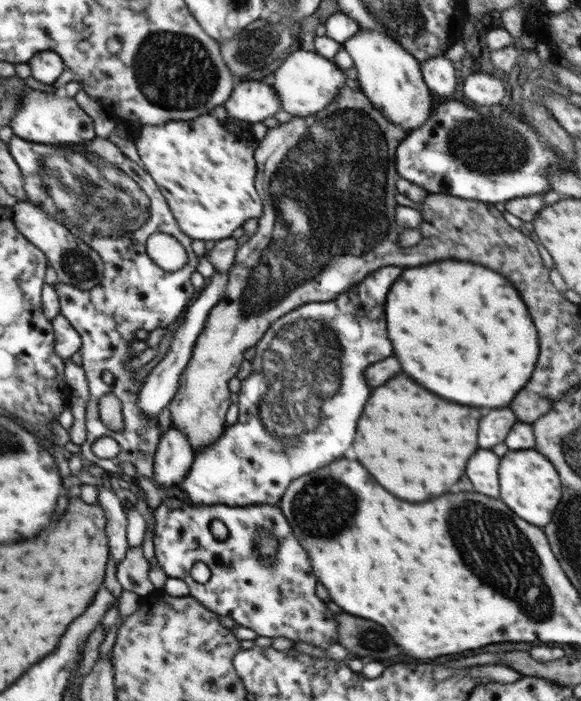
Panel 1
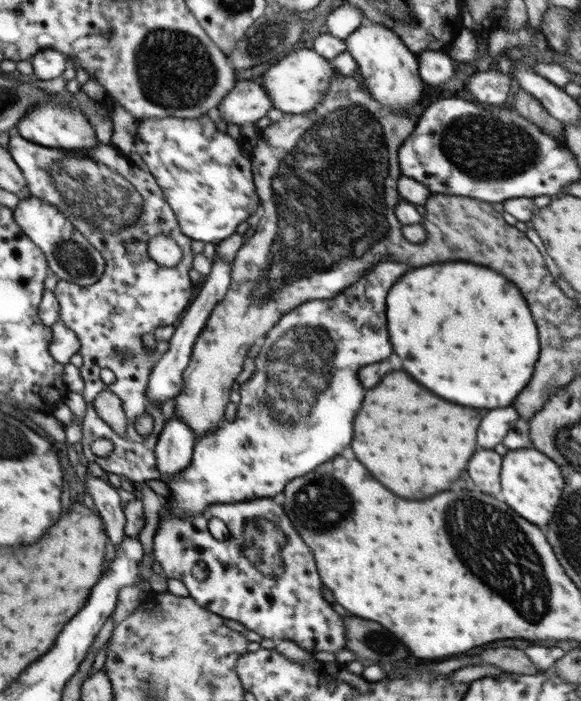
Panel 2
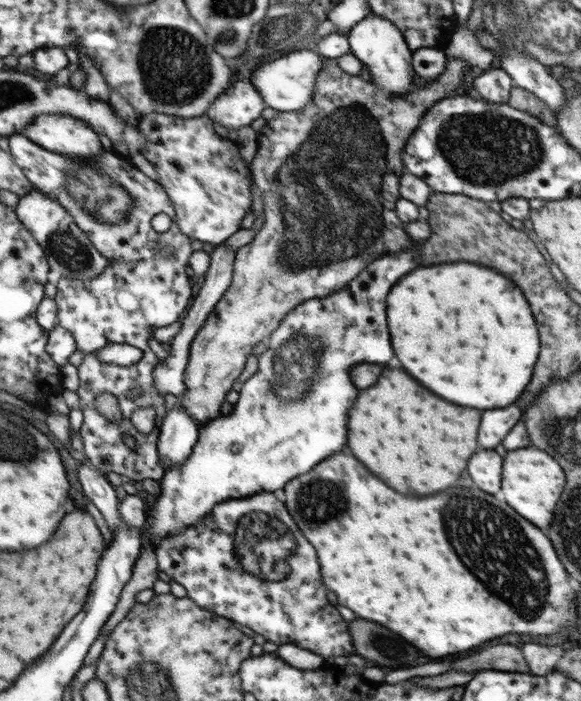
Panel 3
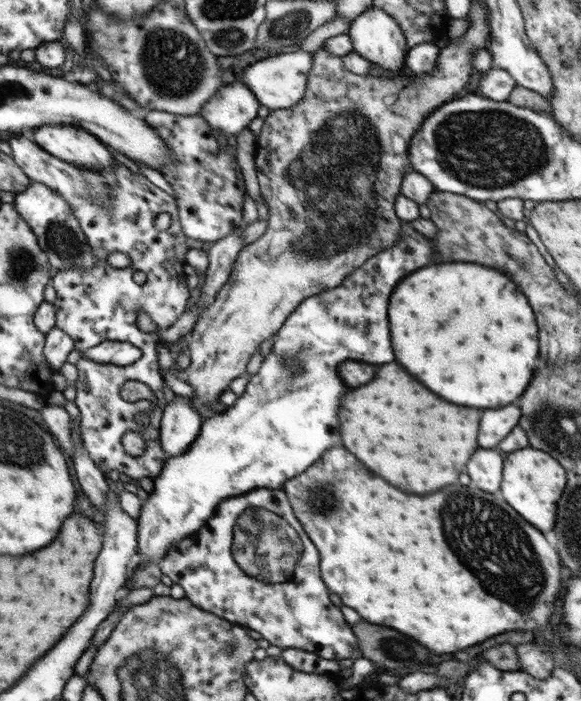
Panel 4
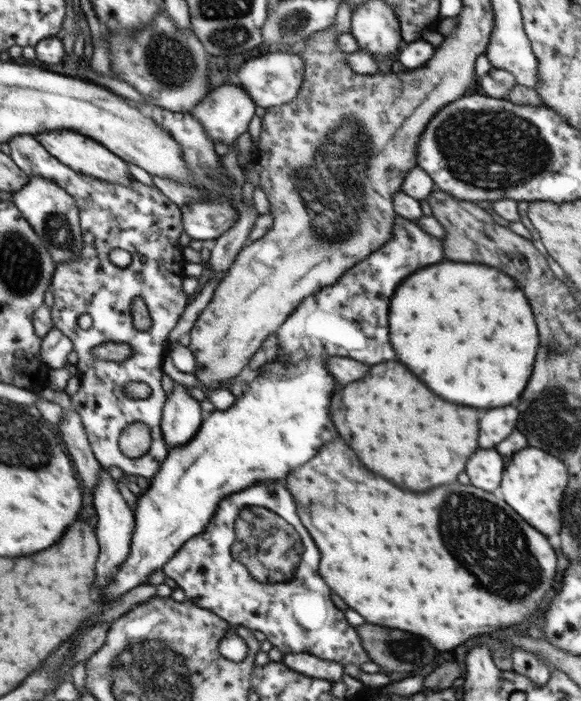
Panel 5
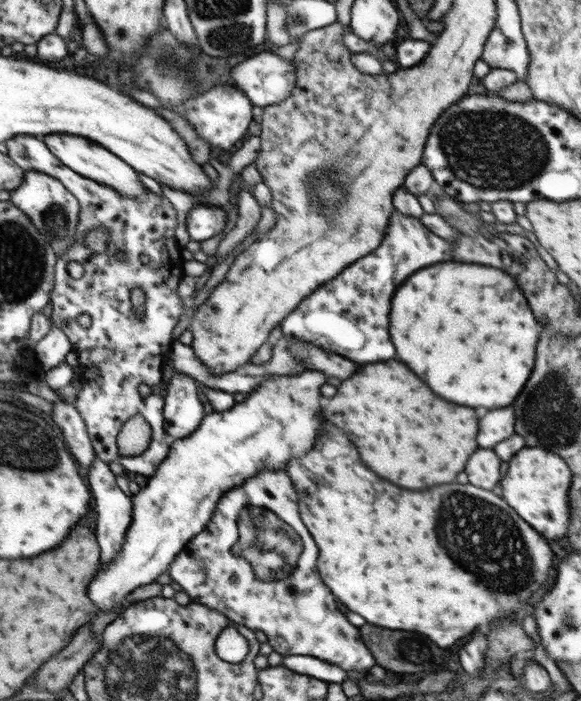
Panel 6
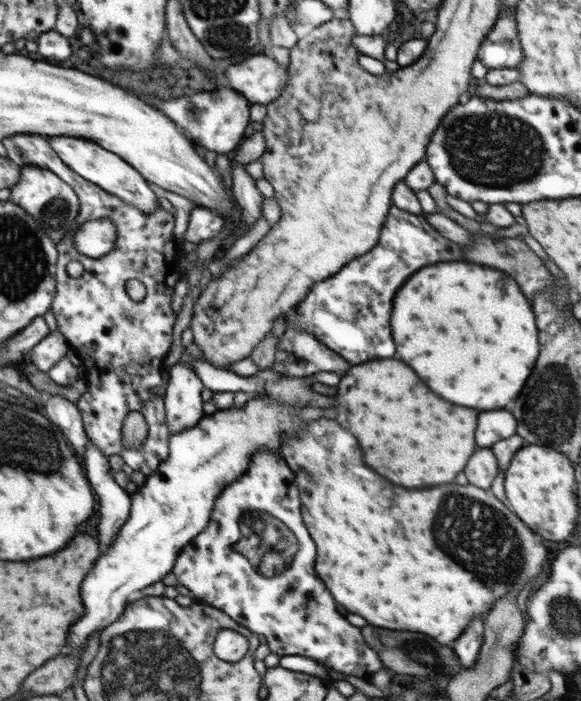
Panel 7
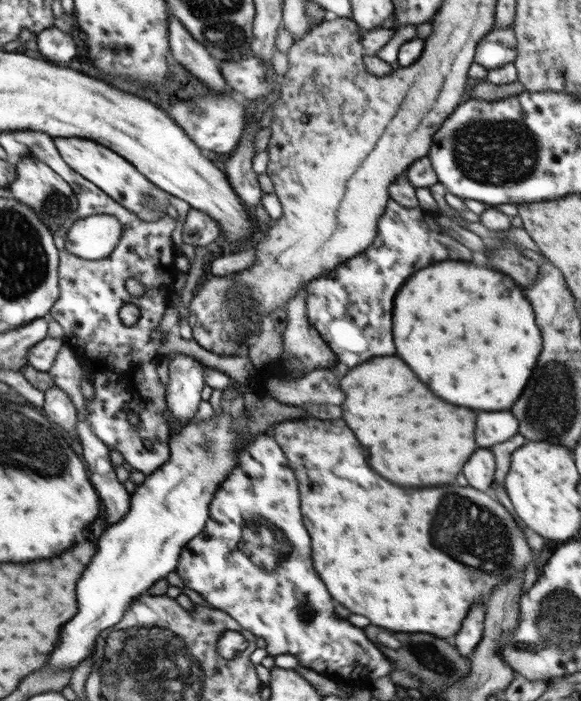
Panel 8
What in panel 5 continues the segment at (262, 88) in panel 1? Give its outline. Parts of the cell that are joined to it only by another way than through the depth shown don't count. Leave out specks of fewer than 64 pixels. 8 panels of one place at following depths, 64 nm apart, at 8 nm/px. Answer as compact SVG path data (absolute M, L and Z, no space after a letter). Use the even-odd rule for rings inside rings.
M222 85L210 90L194 108L192 108L192 118L196 118L202 126L204 133L215 142L221 142L226 146L236 143L240 135L249 130L248 124L254 116L256 104L250 94L240 86Z

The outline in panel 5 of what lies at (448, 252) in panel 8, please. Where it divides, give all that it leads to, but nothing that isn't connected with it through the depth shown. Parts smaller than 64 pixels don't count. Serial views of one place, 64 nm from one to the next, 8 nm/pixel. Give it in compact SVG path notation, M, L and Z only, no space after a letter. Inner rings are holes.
M397 215L394 221L394 229L392 229L392 237L390 237L390 240L388 240L380 250L372 252L366 260L362 260L362 262L358 262L358 264L352 266L352 268L348 268L348 271L340 276L340 280L330 286L325 286L316 294L307 296L296 307L296 310L294 310L294 312L286 318L286 321L280 325L276 334L278 347L284 349L286 358L284 358L282 362L280 362L278 358L274 358L271 363L264 364L262 370L258 372L258 376L249 384L248 390L245 390L243 396L236 400L230 408L213 412L209 415L205 414L202 424L198 429L197 436L192 437L190 441L183 445L178 445L176 448L172 448L168 451L168 456L162 461L160 469L158 469L158 472L149 480L149 488L143 490L138 496L138 504L134 510L136 526L133 544L131 546L131 556L128 556L127 562L123 564L123 568L120 568L120 572L112 577L112 581L110 581L108 585L104 585L104 591L102 591L102 594L104 594L104 603L117 600L125 592L135 589L137 586L145 585L146 580L154 574L154 570L162 571L164 565L176 554L177 550L180 550L184 542L200 534L202 530L204 530L204 527L208 526L208 522L211 521L215 510L224 497L232 495L235 492L240 492L242 489L247 489L252 485L256 485L256 483L260 483L260 481L278 481L286 478L288 473L292 473L292 470L296 469L296 467L302 467L304 463L312 459L312 457L318 453L320 446L332 441L332 438L338 436L338 432L336 432L336 428L334 428L334 424L332 424L332 418L330 418L330 414L328 414L330 404L332 404L332 398L330 398L330 396L332 396L332 392L336 390L336 382L334 382L334 376L331 376L330 372L328 372L326 357L346 356L348 358L354 358L354 360L358 360L358 362L364 362L364 364L380 364L380 362L386 362L386 360L394 360L394 350L392 350L390 340L388 340L390 298L392 298L394 290L398 288L398 284L400 284L404 278L408 278L412 272L416 272L418 268L424 268L424 266L442 262L442 260L444 260L444 244L442 244L442 240L440 240L440 238L434 238L434 236L430 236L430 234L426 234L426 232L422 230L422 227L415 221Z

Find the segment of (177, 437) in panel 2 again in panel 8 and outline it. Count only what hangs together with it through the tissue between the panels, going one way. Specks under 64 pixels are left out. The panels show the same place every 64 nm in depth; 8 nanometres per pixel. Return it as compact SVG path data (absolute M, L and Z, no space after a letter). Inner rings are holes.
M182 353L176 354L173 360L169 362L169 382L165 389L166 406L170 408L174 417L187 424L188 419L196 413L199 402L201 401L202 389L205 386L204 364L192 356Z

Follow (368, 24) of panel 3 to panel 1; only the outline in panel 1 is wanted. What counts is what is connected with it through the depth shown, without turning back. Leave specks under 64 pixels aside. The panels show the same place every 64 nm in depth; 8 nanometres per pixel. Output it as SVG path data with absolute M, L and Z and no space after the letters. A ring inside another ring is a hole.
M366 29L346 40L343 48L352 57L358 87L388 121L400 125L406 134L424 125L437 99L424 82L421 62L402 47L400 40L380 30Z

